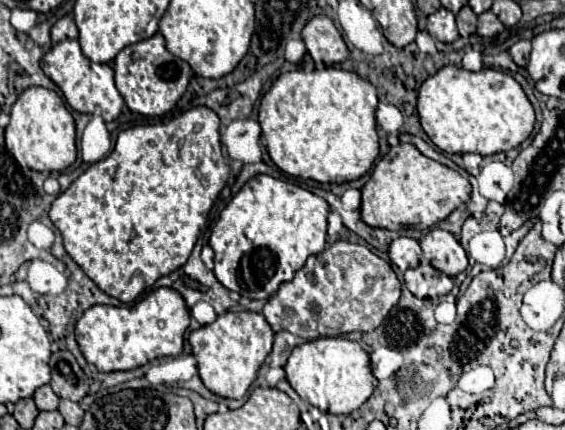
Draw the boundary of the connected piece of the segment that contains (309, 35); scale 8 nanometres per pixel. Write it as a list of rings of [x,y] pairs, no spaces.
[[[328,16],[312,18],[302,30],[302,40],[316,66],[342,64],[348,58],[348,48],[342,40],[342,34]]]

